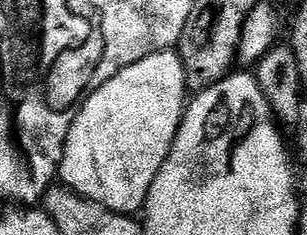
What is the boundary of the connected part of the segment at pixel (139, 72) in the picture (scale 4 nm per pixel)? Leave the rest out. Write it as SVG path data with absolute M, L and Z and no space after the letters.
M167 50L148 54L148 58L140 58L132 66L120 70L96 94L98 100L98 149L94 156L73 156L67 154L62 157L60 165L60 180L67 188L71 188L76 195L97 204L104 204L114 212L138 214L143 211L148 190L160 174L164 162L174 145L178 128L182 125L182 117L188 103L188 89L182 59L177 51Z

